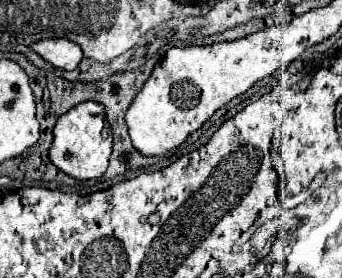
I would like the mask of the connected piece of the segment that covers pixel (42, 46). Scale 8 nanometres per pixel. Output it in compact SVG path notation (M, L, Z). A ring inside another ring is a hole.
M43 39L33 45L33 51L41 55L45 61L49 61L53 67L67 71L75 69L83 59L81 47L67 39Z

